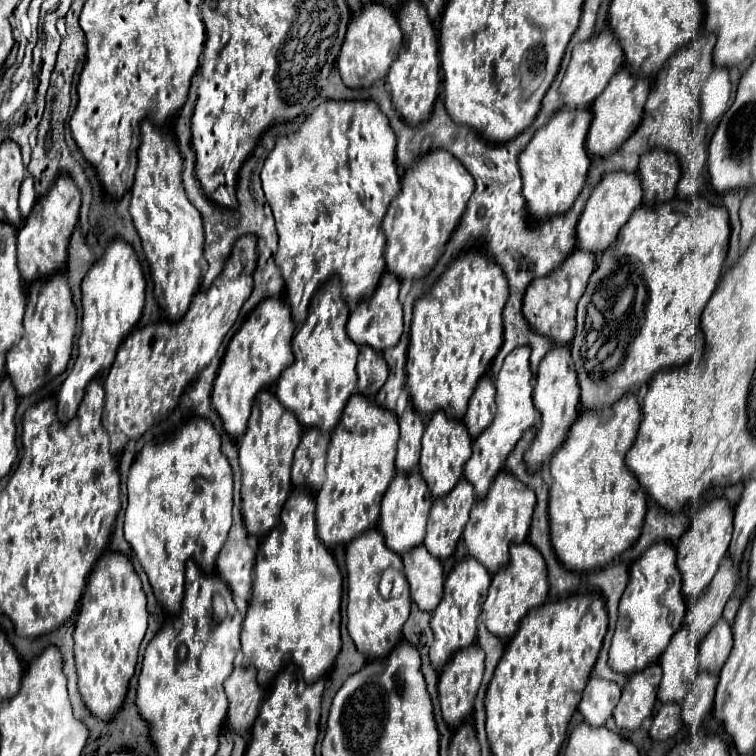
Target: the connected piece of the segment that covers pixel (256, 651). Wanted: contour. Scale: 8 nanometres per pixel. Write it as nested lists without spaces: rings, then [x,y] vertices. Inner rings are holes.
[[[303,489],[291,493],[291,497],[283,505],[279,525],[271,529],[271,533],[261,541],[261,551],[263,557],[261,561],[255,563],[253,595],[241,631],[243,663],[253,665],[257,669],[259,683],[271,681],[289,663],[301,669],[305,683],[311,683],[329,671],[341,649],[339,625],[341,625],[341,583],[343,583],[341,571],[333,555],[317,537],[315,499],[311,497],[311,493]]]

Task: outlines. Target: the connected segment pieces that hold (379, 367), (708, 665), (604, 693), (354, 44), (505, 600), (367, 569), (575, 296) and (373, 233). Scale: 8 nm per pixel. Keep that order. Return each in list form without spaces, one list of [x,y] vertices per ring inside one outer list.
[[[363,345],[359,347],[359,361],[357,361],[357,391],[365,397],[373,399],[375,393],[381,389],[383,381],[387,379],[387,365],[383,353]]]
[[[719,619],[699,645],[699,663],[701,663],[699,669],[719,673],[729,657],[731,645],[733,645],[731,625],[725,619]]]
[[[591,675],[579,701],[579,713],[585,717],[589,725],[601,727],[611,715],[619,697],[621,697],[621,689],[617,683],[603,681],[601,677]]]
[[[367,3],[363,9],[351,17],[345,41],[341,45],[339,57],[337,57],[337,67],[341,71],[341,79],[347,87],[369,87],[373,81],[385,77],[391,61],[397,57],[403,37],[401,37],[399,23],[395,15],[385,9],[381,3]]]
[[[525,541],[523,545],[511,545],[509,563],[503,569],[499,569],[499,573],[495,573],[491,579],[489,595],[481,611],[481,621],[497,637],[513,637],[525,613],[545,603],[547,595],[549,595],[547,567],[541,553],[529,541]]]
[[[371,527],[363,531],[345,553],[345,565],[347,565],[347,631],[353,639],[355,647],[369,659],[383,659],[391,649],[401,641],[401,627],[409,617],[409,591],[403,591],[397,599],[383,599],[379,593],[379,579],[383,571],[389,567],[401,569],[401,557],[395,551],[389,551],[385,545],[385,539],[377,527]]]
[[[575,249],[553,273],[535,279],[525,293],[523,315],[531,327],[547,337],[553,337],[553,343],[571,343],[575,335],[575,307],[581,295],[585,293],[589,275],[595,271],[595,255],[583,249]]]
[[[323,101],[303,125],[289,135],[279,135],[267,157],[261,183],[265,197],[273,209],[279,251],[275,263],[283,275],[287,301],[295,325],[303,325],[309,299],[315,289],[329,277],[337,275],[343,287],[343,297],[355,305],[379,283],[385,271],[385,235],[381,221],[387,205],[399,193],[399,173],[395,165],[395,133],[375,101]]]

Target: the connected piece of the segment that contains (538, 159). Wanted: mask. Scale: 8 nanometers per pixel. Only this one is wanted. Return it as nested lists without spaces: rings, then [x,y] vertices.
[[[559,109],[543,129],[533,135],[533,141],[519,155],[519,169],[523,179],[523,197],[527,211],[535,219],[547,219],[565,213],[579,195],[587,169],[591,165],[585,147],[591,127],[589,109]]]

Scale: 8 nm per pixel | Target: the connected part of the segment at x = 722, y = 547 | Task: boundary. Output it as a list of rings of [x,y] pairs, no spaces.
[[[717,497],[709,501],[695,517],[687,533],[679,539],[677,543],[677,569],[683,577],[683,593],[687,597],[699,597],[705,587],[711,583],[713,575],[717,573],[719,561],[727,553],[729,541],[731,541],[731,531],[733,531],[733,509],[727,503],[727,499]]]

